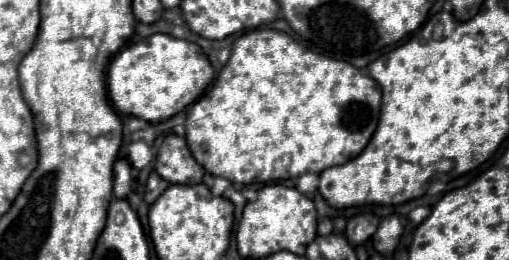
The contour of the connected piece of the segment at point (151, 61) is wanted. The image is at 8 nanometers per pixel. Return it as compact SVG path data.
M156 33L142 43L120 51L108 67L108 93L112 105L126 115L150 123L166 121L194 103L214 79L214 69L206 53L186 39Z

